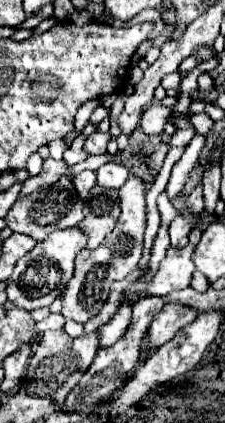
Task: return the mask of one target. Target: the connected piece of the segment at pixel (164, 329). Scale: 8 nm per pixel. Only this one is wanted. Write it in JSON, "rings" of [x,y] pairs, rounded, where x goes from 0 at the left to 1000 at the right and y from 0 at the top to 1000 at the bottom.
{"rings":[[[733,719],[724,733],[680,752],[653,799],[636,804],[636,818],[653,823],[707,823],[733,809],[751,809],[804,775],[849,766],[876,752],[876,738],[813,719]]]}

